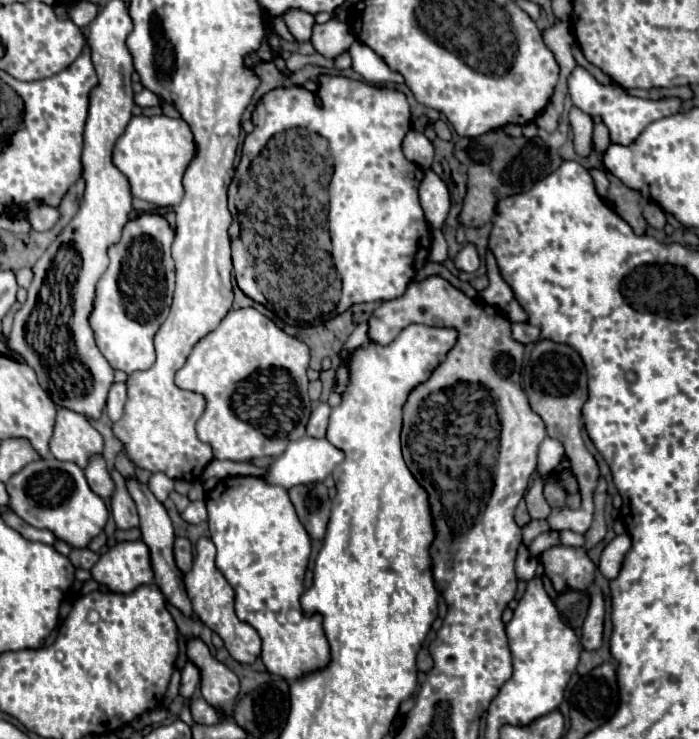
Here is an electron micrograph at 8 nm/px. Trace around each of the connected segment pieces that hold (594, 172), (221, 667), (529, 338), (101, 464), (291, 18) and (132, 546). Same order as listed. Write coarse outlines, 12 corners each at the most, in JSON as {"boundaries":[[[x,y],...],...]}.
{"boundaries":[[[590,169],[598,195],[606,197],[610,185],[606,173]],[[188,639],[188,659],[202,673],[202,697],[230,717],[238,677],[200,639]],[[512,323],[512,337],[520,343],[536,343],[540,327]],[[92,455],[84,473],[90,489],[108,499],[114,481],[102,455]],[[292,9],[284,15],[296,41],[310,41],[314,17]],[[144,541],[114,545],[92,577],[114,593],[154,581]]]}

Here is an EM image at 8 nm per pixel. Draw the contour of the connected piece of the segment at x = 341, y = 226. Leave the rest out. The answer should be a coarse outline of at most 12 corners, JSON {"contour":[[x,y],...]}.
{"contour":[[340,75],[266,93],[268,139],[328,139],[338,311],[400,297],[428,261],[424,171],[400,91]]}

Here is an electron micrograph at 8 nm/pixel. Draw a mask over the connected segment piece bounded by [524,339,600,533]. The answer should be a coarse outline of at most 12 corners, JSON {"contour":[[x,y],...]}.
{"contour":[[542,339],[530,357],[530,407],[564,445],[582,507],[548,519],[586,533],[598,465],[580,431],[588,375],[578,351]]}

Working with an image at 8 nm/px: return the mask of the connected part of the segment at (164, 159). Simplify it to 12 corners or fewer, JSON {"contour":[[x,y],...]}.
{"contour":[[132,117],[114,165],[132,195],[158,207],[182,201],[194,157],[190,125]]}

